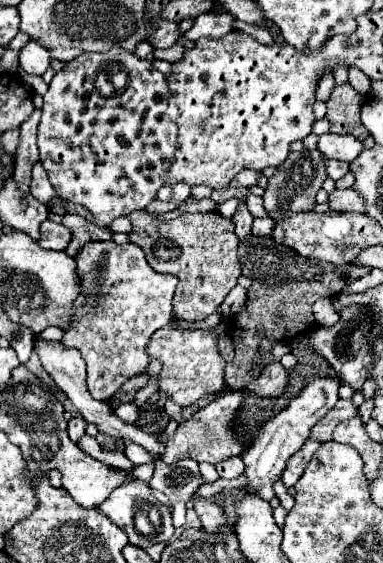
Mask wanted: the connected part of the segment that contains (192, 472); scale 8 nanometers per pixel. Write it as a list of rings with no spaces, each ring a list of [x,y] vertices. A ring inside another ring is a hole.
[[[181,459],[173,465],[167,465],[163,461],[155,463],[155,475],[149,481],[153,489],[163,491],[173,509],[173,525],[181,527],[185,523],[185,511],[187,511],[187,501],[197,495],[197,491],[205,485],[197,461],[193,459]]]

